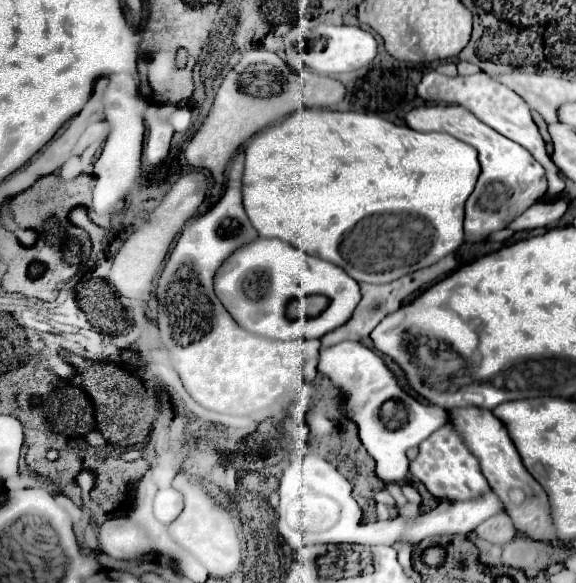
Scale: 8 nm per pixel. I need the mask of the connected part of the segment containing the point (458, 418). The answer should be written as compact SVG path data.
M475 406L449 410L449 422L455 424L455 430L463 436L463 440L467 442L467 448L479 458L481 472L485 474L491 490L505 504L505 510L507 510L509 518L513 520L513 526L517 528L517 532L531 540L539 540L539 542L547 542L547 544L557 542L559 538L555 534L555 526L551 520L549 498L547 498L545 490L541 488L541 484L535 482L533 476L523 466L503 422L499 418L495 418L491 410L483 410L483 408L475 408Z

